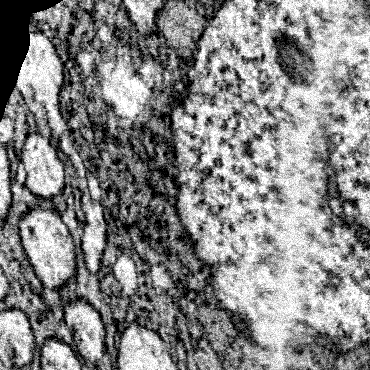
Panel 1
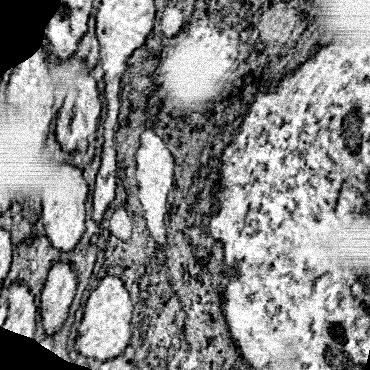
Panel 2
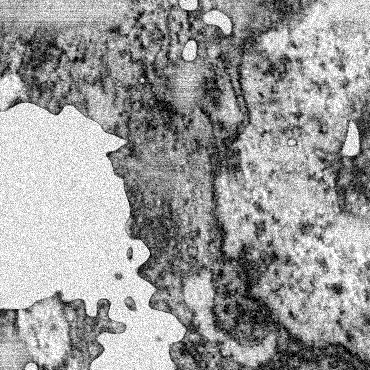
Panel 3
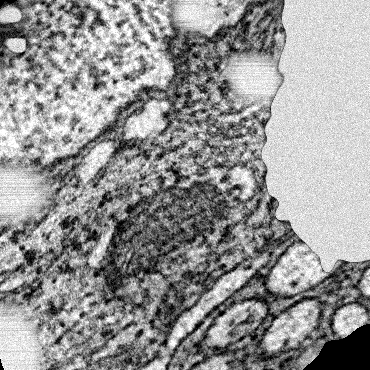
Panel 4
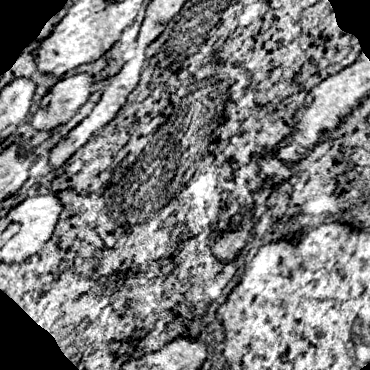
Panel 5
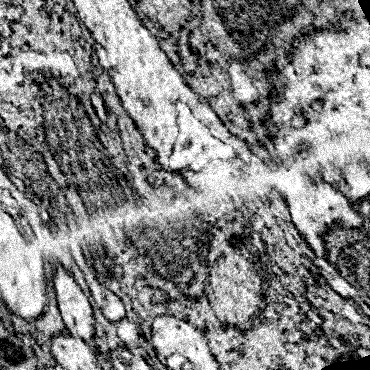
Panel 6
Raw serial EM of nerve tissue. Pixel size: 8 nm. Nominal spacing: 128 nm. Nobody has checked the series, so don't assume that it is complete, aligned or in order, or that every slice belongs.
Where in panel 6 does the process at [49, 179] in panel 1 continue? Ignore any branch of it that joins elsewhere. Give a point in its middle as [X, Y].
[77, 315]

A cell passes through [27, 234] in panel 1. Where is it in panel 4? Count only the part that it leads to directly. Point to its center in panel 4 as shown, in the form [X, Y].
[308, 262]

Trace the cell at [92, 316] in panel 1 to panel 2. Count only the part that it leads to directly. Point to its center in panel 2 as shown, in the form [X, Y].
[58, 292]

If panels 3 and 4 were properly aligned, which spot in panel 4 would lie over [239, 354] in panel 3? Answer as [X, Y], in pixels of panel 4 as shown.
[239, 101]

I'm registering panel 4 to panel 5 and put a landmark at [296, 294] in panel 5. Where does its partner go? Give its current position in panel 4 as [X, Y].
[63, 77]

